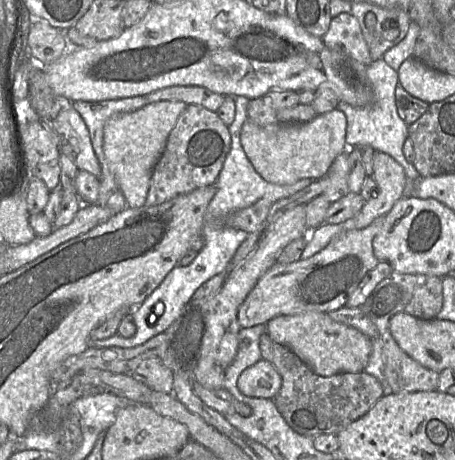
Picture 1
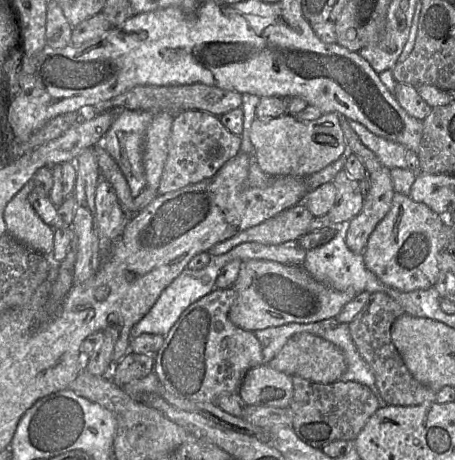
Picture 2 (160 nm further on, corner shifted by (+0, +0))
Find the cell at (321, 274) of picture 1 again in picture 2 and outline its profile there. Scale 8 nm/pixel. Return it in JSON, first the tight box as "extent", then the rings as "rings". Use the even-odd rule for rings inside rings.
{"extent":[228,260,357,331],"rings":[[[249,260],[232,285],[237,297],[228,317],[237,327],[258,331],[290,323],[309,324],[336,317],[357,294],[337,291],[316,281],[306,270],[268,260]]]}

